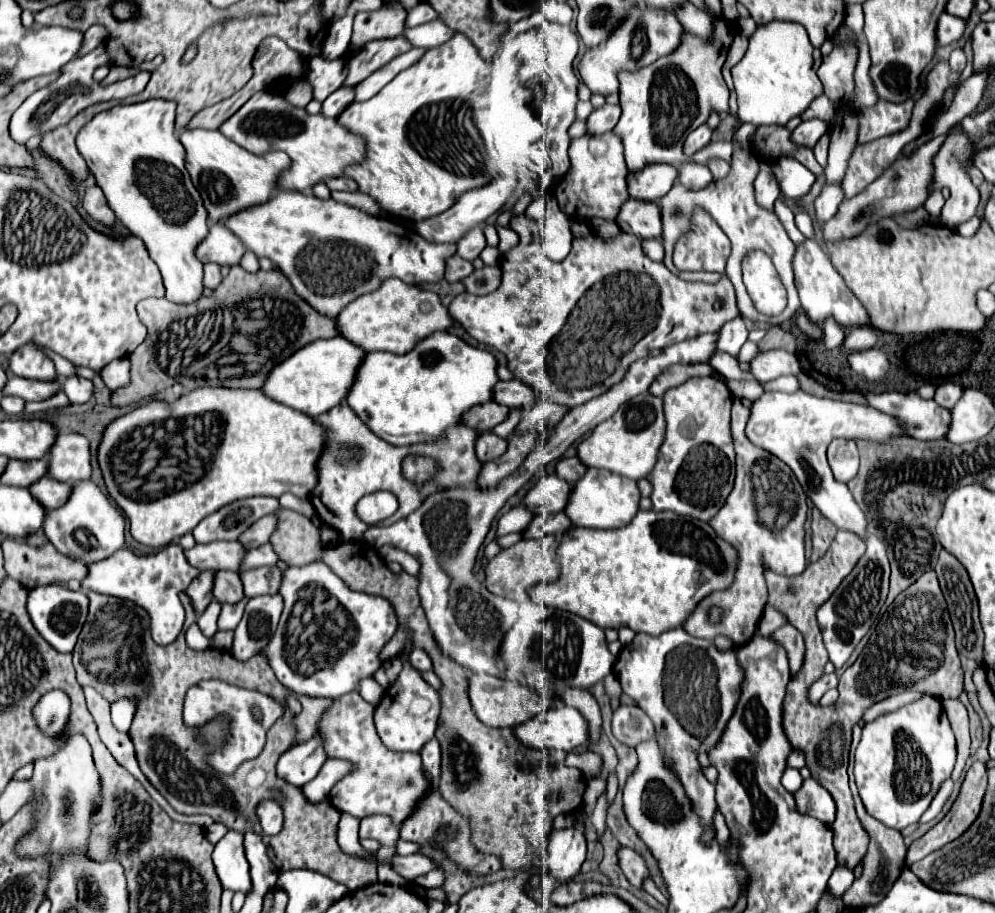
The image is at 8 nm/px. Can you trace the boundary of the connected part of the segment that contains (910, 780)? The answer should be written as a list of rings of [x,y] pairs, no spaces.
[[[923,693],[921,699],[909,705],[903,705],[895,713],[887,713],[863,725],[863,737],[855,751],[853,773],[867,813],[879,819],[881,823],[885,823],[887,827],[893,827],[899,831],[921,819],[921,815],[927,811],[933,797],[937,795],[941,783],[951,777],[953,767],[955,767],[955,735],[951,731],[947,713],[943,711],[941,699],[929,693]]]

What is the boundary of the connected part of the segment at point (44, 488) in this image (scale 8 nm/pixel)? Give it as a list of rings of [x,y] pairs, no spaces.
[[[45,477],[45,479],[39,479],[37,483],[33,483],[29,487],[29,491],[33,493],[35,499],[39,499],[39,503],[43,503],[45,509],[51,511],[55,507],[63,507],[61,503],[67,501],[67,495],[71,495],[71,485]]]

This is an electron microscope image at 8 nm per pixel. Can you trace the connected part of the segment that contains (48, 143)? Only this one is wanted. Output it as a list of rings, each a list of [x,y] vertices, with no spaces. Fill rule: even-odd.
[[[107,101],[103,105],[95,105],[95,107],[87,107],[85,111],[81,111],[75,119],[71,119],[69,125],[63,125],[55,131],[51,131],[49,135],[45,135],[41,147],[43,151],[47,151],[53,159],[57,159],[67,171],[73,173],[75,179],[85,179],[89,175],[87,163],[85,159],[79,155],[77,147],[75,147],[75,135],[79,133],[79,129],[97,113],[101,113],[103,109],[113,107],[115,101]]]

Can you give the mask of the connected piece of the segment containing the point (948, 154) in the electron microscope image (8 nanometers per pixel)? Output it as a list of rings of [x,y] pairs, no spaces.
[[[953,129],[951,135],[947,137],[945,145],[941,147],[939,155],[935,157],[935,177],[933,177],[931,189],[933,189],[933,187],[937,187],[937,189],[949,187],[949,189],[951,189],[951,197],[945,201],[945,207],[943,207],[943,211],[941,211],[941,221],[943,221],[943,225],[947,225],[947,227],[951,227],[951,229],[955,229],[957,225],[961,225],[961,223],[965,223],[965,221],[969,221],[971,217],[977,215],[979,191],[978,188],[969,181],[969,173],[965,171],[965,167],[961,167],[961,165],[967,163],[965,159],[971,157],[971,151],[973,151],[973,147],[971,147],[971,143],[967,143],[967,135],[957,133],[957,131]]]

